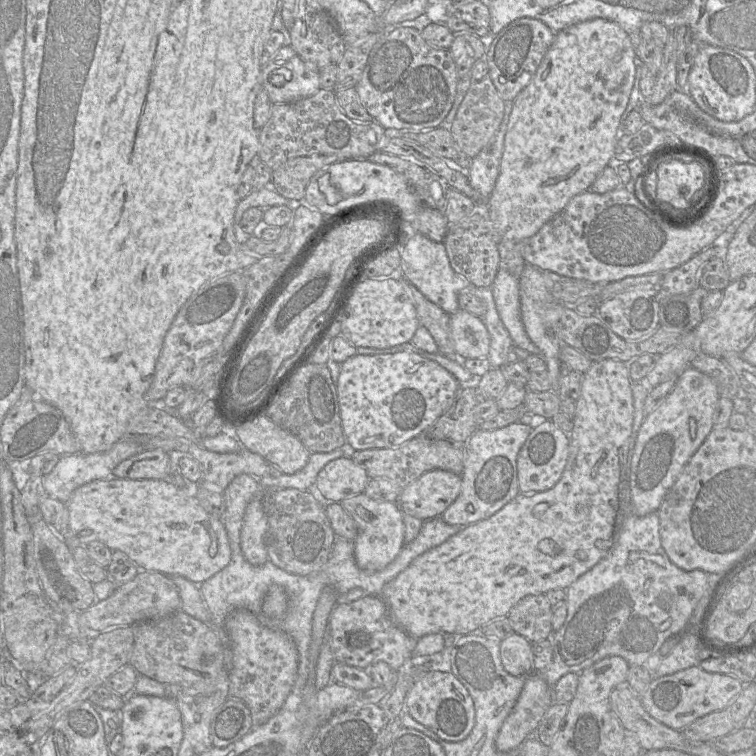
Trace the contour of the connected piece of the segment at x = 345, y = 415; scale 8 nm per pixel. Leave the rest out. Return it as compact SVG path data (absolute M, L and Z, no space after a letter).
M415 353L356 354L341 364L336 385L345 447L362 451L405 444L451 408L460 388L449 371Z

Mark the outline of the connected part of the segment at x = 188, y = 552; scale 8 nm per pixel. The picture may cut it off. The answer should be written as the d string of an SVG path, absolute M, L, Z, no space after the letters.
M111 476L106 479L93 480L78 487L66 503L69 512L69 526L75 539L82 545L100 541L112 551L120 550L133 560L140 570L160 572L167 576L181 576L200 585L223 570L231 560L231 548L223 521L208 514L199 504L193 489L180 489L166 480L142 479L131 480Z

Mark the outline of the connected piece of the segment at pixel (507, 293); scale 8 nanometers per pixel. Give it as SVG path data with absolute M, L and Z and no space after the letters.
M501 266L491 289L499 317L514 345L532 355L541 356L540 350L529 339L522 322L519 279Z

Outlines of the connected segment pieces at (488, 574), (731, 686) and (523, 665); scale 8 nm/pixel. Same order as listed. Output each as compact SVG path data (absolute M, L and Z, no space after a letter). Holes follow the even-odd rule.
M605 359L593 362L587 372L581 387L581 394L576 402L574 414L574 427L570 433L570 450L565 470L558 483L547 491L532 494L519 493L512 501L491 517L465 526L460 532L451 536L444 543L436 546L416 557L409 566L400 572L394 579L388 582L379 596L388 607L392 621L412 637L419 639L428 634L453 634L465 635L478 633L480 628L489 622L505 618L511 608L524 596L532 594L545 594L553 589L567 589L581 575L589 571L601 559L603 559L614 545L614 536L618 528L619 509L619 483L623 479L623 473L629 477L630 458L635 439L633 439L634 403L632 384L627 364L618 360ZM540 503L548 505L547 510L540 516L533 514L533 508Z
M697 665L653 679L639 697L645 710L653 718L681 731L695 720L726 708L741 693L744 686L745 684L734 676L706 672Z
M519 634L501 640L500 657L504 669L513 676L534 672L531 642Z

